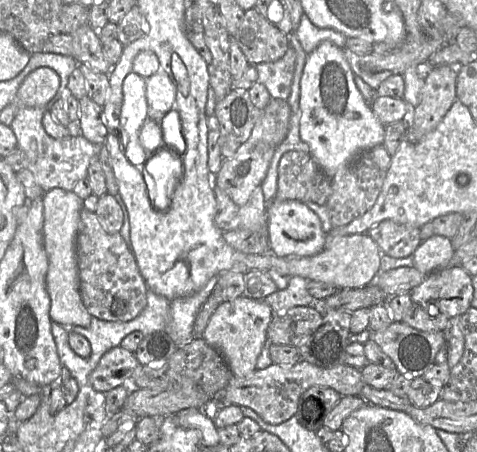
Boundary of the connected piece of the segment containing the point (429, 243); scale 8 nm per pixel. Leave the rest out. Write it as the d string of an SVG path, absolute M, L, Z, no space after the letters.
M440 235L431 236L422 241L414 251L412 255L414 267L427 276L450 266L454 253L451 239Z

